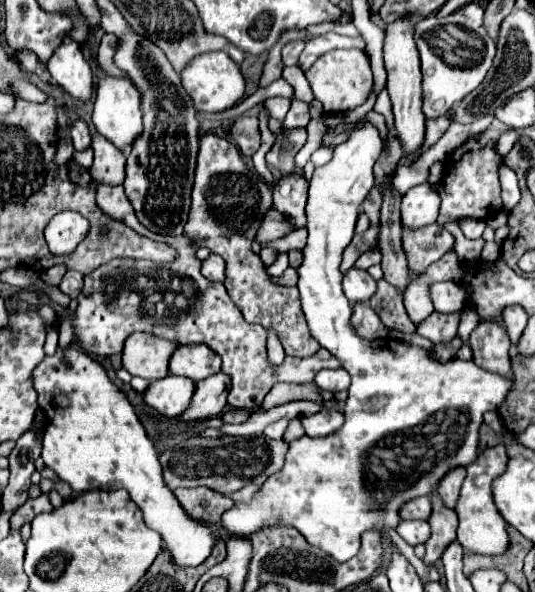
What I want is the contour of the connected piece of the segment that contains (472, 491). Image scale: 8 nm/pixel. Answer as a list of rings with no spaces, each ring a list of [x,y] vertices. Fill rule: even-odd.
[[[494,445],[484,449],[478,459],[474,463],[470,463],[466,467],[466,479],[460,491],[460,499],[456,505],[456,513],[460,519],[458,525],[458,543],[470,551],[470,553],[478,553],[478,555],[500,555],[508,549],[510,539],[508,539],[508,523],[504,521],[504,517],[500,515],[500,511],[494,505],[492,499],[492,481],[506,471],[508,465],[508,455],[504,445]]]

